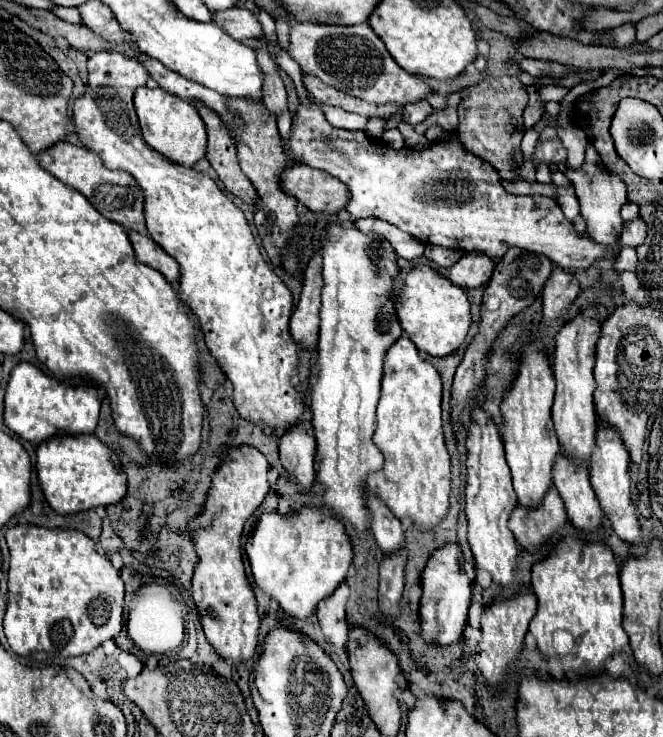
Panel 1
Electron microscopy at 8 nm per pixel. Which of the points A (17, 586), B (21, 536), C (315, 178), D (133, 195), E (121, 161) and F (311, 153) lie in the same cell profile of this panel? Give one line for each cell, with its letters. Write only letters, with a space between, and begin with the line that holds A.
A B
C
D
E
F

